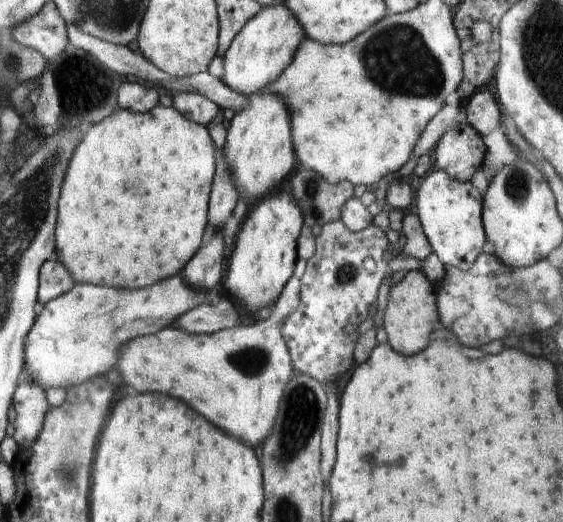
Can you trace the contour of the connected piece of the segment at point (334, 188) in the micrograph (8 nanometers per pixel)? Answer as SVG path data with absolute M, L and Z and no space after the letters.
M303 168L290 179L292 195L304 214L308 227L341 219L341 209L354 193L349 181L331 184L314 170Z

